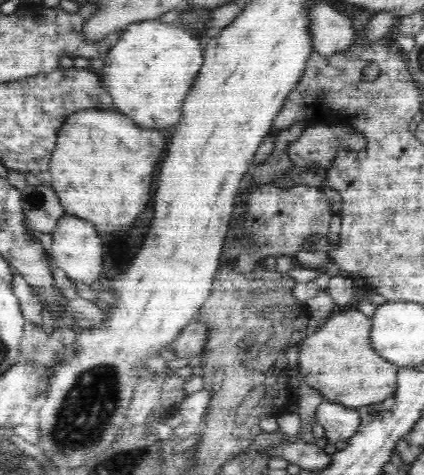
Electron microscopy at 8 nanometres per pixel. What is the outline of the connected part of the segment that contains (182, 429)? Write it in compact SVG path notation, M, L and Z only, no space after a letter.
M203 389L197 393L186 395L179 405L179 411L183 418L183 423L173 429L174 435L183 439L186 444L191 442L189 435L200 433L202 431L202 417L206 415L206 409L209 407L212 392L209 389Z

